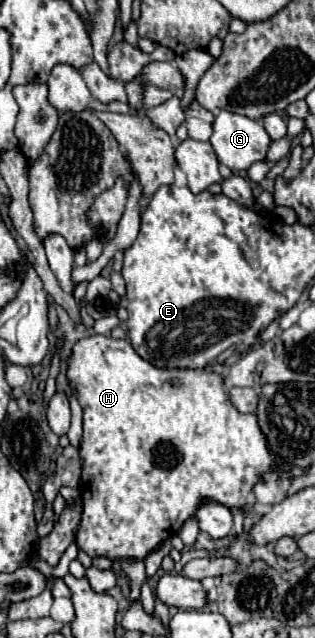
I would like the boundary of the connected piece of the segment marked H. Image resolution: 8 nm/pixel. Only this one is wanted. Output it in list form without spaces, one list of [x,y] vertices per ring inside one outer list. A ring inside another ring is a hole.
[[[95,333],[95,335],[89,335],[89,337],[75,343],[73,355],[69,359],[67,377],[71,381],[71,387],[77,391],[77,399],[83,407],[83,417],[85,417],[83,439],[79,445],[79,457],[83,463],[83,475],[81,475],[81,485],[79,485],[79,491],[83,497],[83,515],[81,515],[81,525],[77,529],[77,541],[75,543],[89,557],[101,557],[103,555],[111,561],[115,561],[115,559],[121,561],[123,571],[131,579],[131,599],[139,599],[139,589],[141,589],[141,583],[145,581],[145,557],[151,551],[159,549],[163,545],[163,541],[167,541],[167,537],[177,535],[179,529],[183,527],[183,523],[191,517],[195,517],[197,509],[203,503],[215,501],[215,503],[221,503],[229,509],[235,507],[239,511],[245,511],[245,507],[251,501],[253,487],[257,485],[259,477],[263,477],[269,471],[277,471],[277,473],[291,471],[291,465],[285,461],[285,457],[281,457],[269,449],[267,435],[259,429],[257,415],[255,413],[239,413],[229,399],[229,391],[225,389],[223,375],[219,375],[211,369],[159,369],[159,367],[147,363],[145,359],[141,359],[127,339],[113,339],[109,335],[97,335]]]

